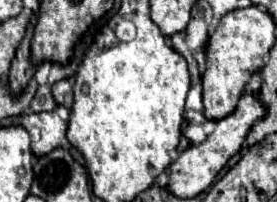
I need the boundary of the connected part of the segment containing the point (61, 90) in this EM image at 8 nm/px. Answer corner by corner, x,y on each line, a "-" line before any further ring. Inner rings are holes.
62,79
58,83
52,85
52,97
58,105
64,105
64,107
70,107
72,105
72,85
70,81

